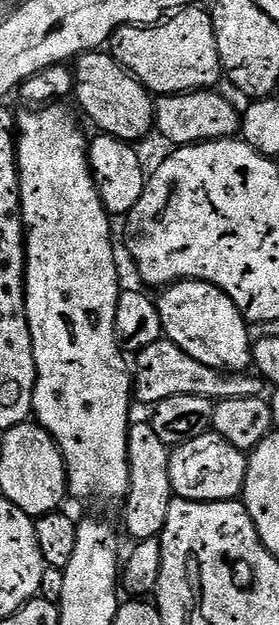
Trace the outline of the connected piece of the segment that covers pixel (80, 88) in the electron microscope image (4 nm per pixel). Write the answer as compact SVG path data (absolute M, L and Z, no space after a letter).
M89 52L75 59L74 98L80 101L85 116L97 126L97 131L133 144L153 133L156 120L153 95L111 53Z

